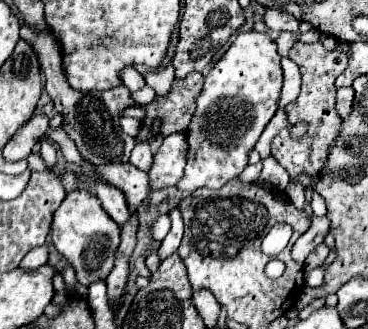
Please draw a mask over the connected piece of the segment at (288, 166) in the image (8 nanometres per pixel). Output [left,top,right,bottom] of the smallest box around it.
[272,41,348,181]

